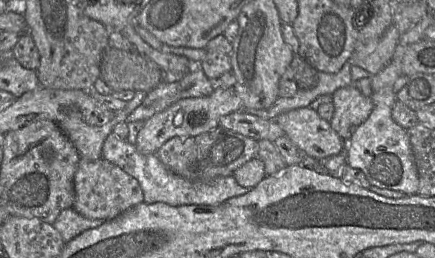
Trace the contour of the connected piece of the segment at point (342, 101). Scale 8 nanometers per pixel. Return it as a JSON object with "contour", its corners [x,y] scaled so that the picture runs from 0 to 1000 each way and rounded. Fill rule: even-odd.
{"contour":[[[814,329],[775,345],[763,364],[768,442],[756,481],[789,543],[800,543],[818,496],[844,465],[857,395]]]}

